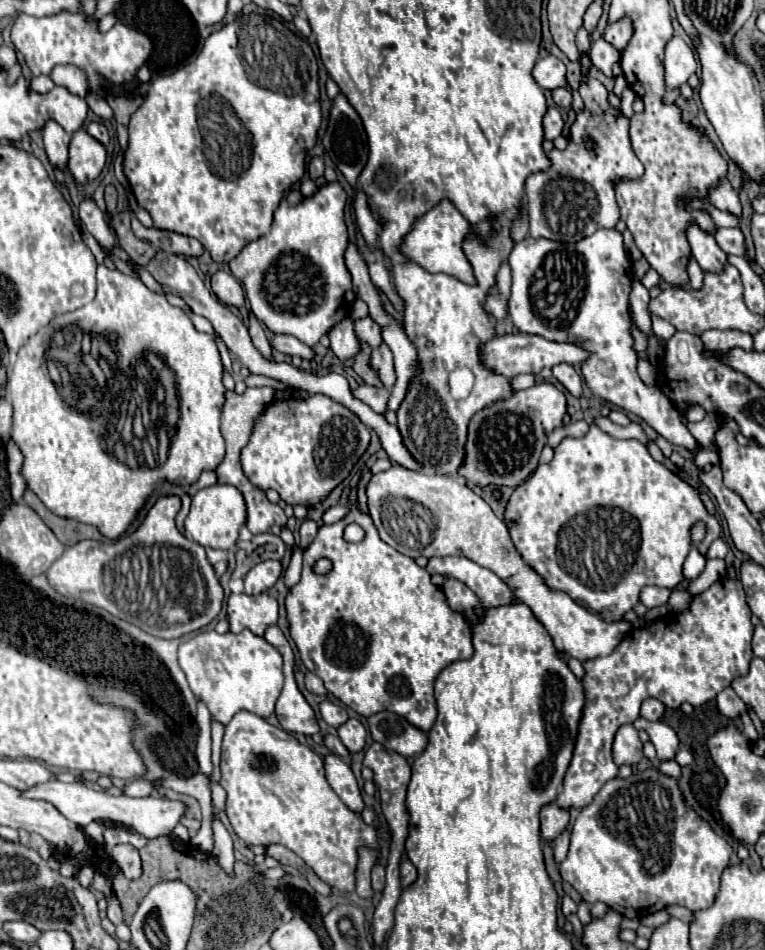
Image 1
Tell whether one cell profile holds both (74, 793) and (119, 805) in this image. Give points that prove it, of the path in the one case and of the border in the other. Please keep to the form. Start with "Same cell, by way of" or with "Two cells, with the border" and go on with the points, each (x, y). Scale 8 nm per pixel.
Same cell, by way of (97, 801)

